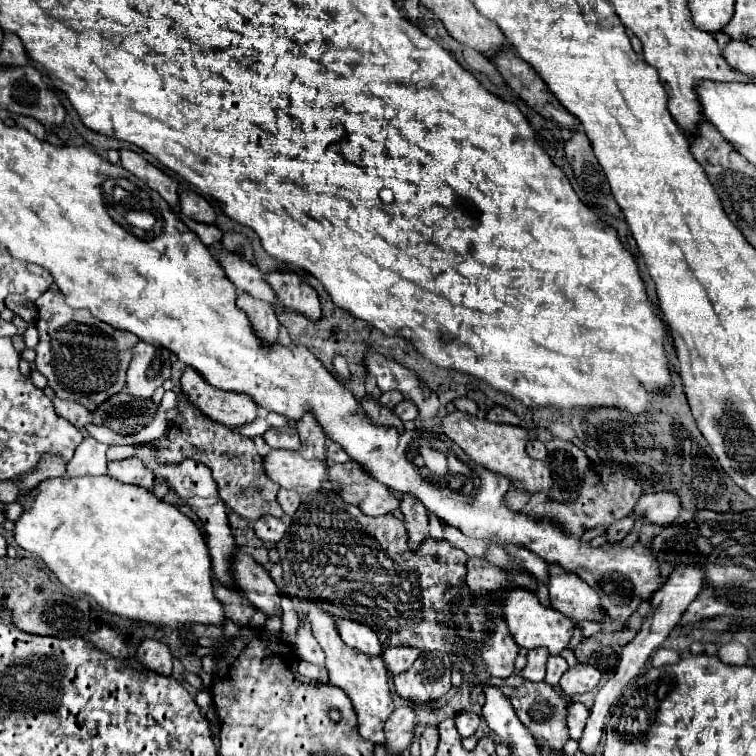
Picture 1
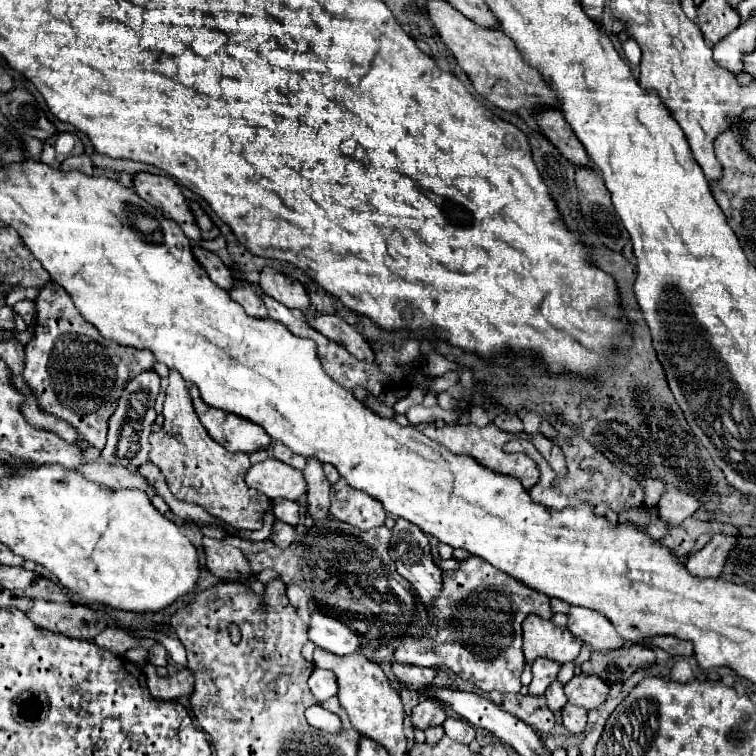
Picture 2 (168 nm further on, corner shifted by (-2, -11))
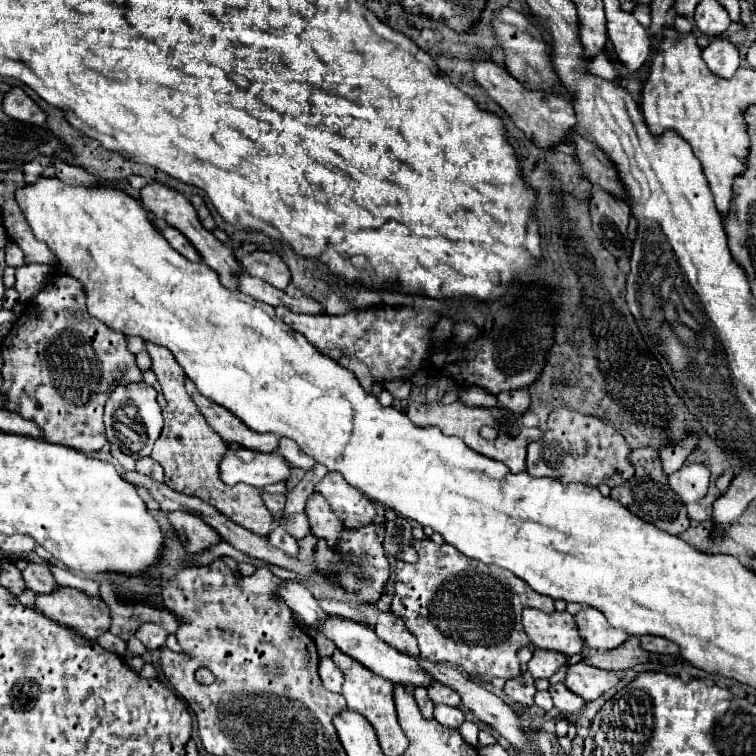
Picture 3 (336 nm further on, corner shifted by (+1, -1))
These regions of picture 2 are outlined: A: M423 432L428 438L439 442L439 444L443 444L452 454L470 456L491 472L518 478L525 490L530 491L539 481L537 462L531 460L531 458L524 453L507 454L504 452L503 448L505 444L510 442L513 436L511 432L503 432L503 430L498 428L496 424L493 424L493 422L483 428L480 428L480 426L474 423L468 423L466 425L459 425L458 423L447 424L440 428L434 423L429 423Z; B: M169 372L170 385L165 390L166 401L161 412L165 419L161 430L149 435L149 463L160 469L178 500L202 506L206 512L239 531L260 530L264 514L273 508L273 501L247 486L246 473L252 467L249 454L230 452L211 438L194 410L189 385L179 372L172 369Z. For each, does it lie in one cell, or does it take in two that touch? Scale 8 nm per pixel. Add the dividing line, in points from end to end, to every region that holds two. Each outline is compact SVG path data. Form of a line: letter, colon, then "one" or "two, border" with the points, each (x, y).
A: one
B: one

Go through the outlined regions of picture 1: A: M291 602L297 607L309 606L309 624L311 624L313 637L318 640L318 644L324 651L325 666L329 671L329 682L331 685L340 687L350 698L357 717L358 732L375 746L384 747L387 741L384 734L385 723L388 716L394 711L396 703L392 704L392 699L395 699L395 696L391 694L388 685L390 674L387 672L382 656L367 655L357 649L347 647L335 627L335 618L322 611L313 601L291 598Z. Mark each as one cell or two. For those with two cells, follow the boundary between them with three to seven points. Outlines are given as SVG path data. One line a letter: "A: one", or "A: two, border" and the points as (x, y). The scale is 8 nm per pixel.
A: one

